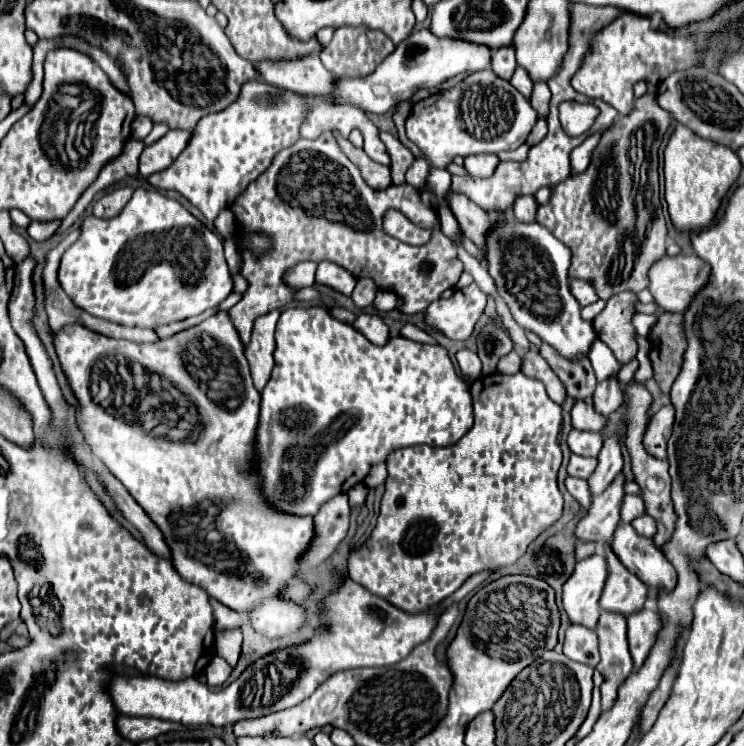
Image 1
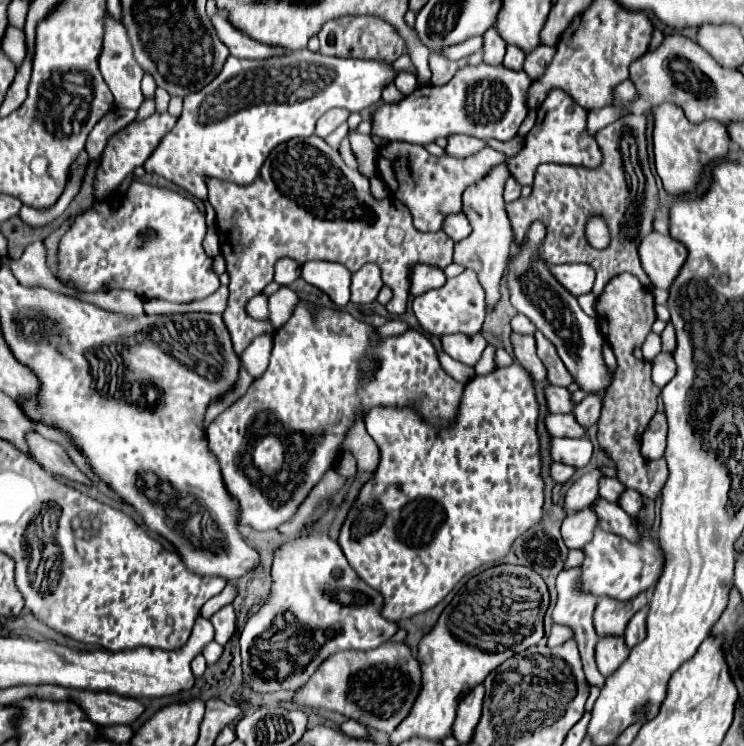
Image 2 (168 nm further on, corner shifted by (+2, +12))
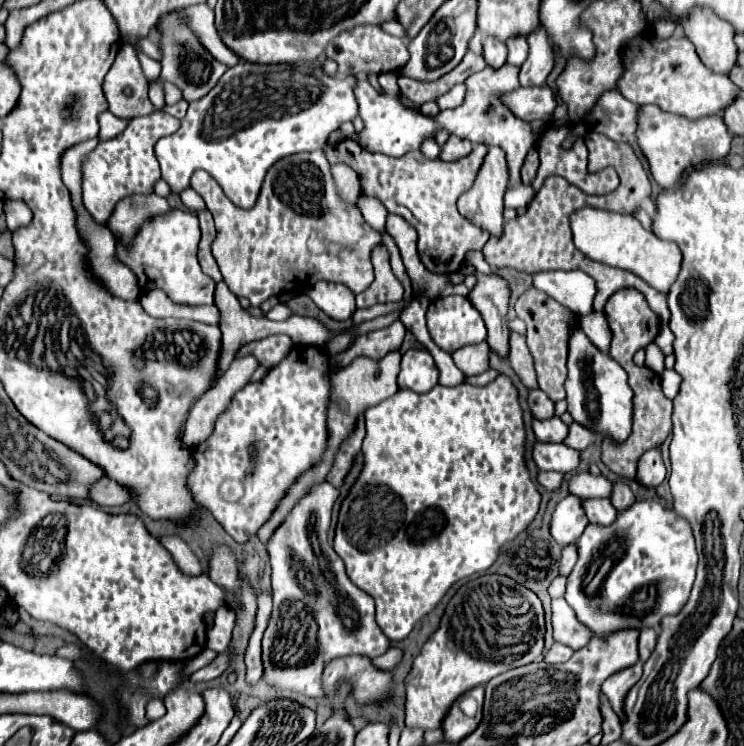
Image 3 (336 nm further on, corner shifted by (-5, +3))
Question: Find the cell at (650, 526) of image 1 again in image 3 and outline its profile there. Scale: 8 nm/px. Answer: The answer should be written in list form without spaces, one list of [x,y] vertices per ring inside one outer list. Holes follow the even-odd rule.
[[[616,481],[616,483],[614,483],[614,489],[612,489],[610,501],[612,501],[612,505],[614,505],[618,511],[622,511],[622,509],[632,507],[632,503],[636,501],[636,497],[634,497],[632,489],[630,489],[624,481]]]

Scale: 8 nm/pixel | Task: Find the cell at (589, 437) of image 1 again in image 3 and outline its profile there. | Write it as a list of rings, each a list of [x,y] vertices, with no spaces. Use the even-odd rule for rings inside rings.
[[[560,417],[532,423],[536,439],[542,443],[562,443],[568,437],[568,425]]]

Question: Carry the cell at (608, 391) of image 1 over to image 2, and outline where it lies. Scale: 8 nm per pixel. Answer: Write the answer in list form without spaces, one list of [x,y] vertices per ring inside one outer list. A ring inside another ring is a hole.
[[[593,394],[593,396],[585,396],[581,404],[577,404],[577,408],[573,410],[575,420],[583,426],[589,428],[599,420],[599,412],[601,412],[601,394]]]

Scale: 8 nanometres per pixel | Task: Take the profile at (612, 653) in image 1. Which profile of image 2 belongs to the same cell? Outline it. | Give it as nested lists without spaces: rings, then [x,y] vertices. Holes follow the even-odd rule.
[[[599,638],[595,658],[599,672],[607,678],[611,676],[629,656],[629,648],[625,646],[623,638]]]

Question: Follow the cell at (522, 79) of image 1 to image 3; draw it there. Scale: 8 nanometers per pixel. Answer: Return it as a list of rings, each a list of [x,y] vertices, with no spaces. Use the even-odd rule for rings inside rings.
[[[516,37],[512,41],[506,41],[506,45],[508,45],[508,63],[516,65],[516,67],[522,67],[524,61],[528,59],[528,43],[526,43],[526,39]]]

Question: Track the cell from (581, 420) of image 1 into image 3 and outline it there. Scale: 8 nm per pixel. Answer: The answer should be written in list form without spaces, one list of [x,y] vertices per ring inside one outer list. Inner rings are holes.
[[[542,389],[530,391],[528,403],[530,403],[532,415],[536,419],[550,419],[550,417],[554,417],[554,401]]]

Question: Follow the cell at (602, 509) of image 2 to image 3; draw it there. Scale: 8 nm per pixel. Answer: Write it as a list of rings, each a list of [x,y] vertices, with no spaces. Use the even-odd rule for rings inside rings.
[[[586,499],[584,509],[590,523],[594,525],[612,525],[618,517],[618,511],[610,503],[610,499]]]

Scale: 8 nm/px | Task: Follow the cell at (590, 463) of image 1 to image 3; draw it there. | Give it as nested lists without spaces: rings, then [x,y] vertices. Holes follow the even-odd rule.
[[[536,443],[532,457],[542,471],[570,473],[580,465],[580,451],[564,443]]]

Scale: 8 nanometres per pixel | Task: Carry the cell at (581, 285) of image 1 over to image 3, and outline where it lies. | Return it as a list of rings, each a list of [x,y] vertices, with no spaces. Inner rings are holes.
[[[544,271],[534,275],[534,287],[580,317],[592,313],[596,281],[584,271]]]

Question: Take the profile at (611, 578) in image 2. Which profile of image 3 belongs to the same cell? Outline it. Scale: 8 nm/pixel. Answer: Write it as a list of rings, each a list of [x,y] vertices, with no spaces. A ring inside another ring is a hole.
[[[636,501],[626,511],[620,511],[618,519],[610,527],[588,525],[576,545],[578,563],[568,575],[566,601],[574,609],[576,617],[584,625],[592,627],[594,635],[632,627],[656,627],[664,615],[674,615],[686,605],[698,565],[692,529],[682,517],[676,517],[672,509],[658,501]]]

